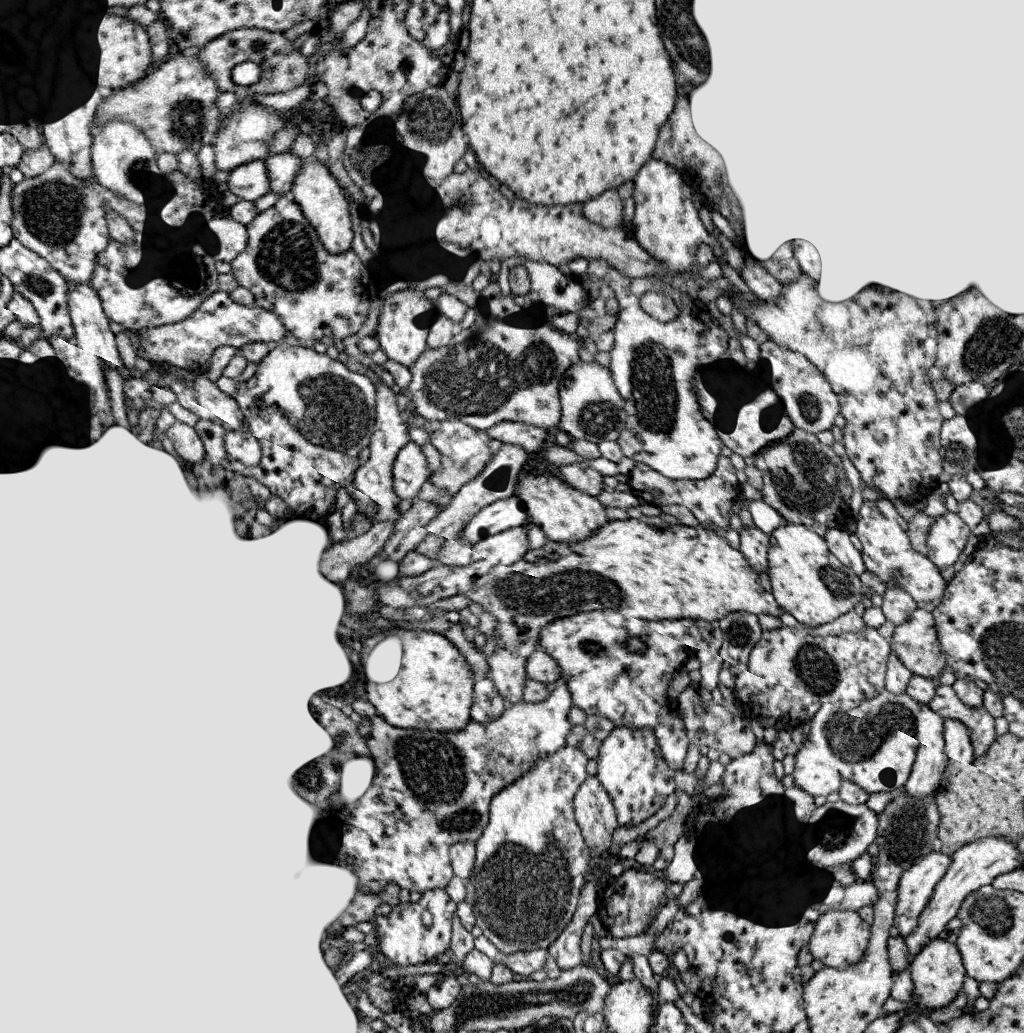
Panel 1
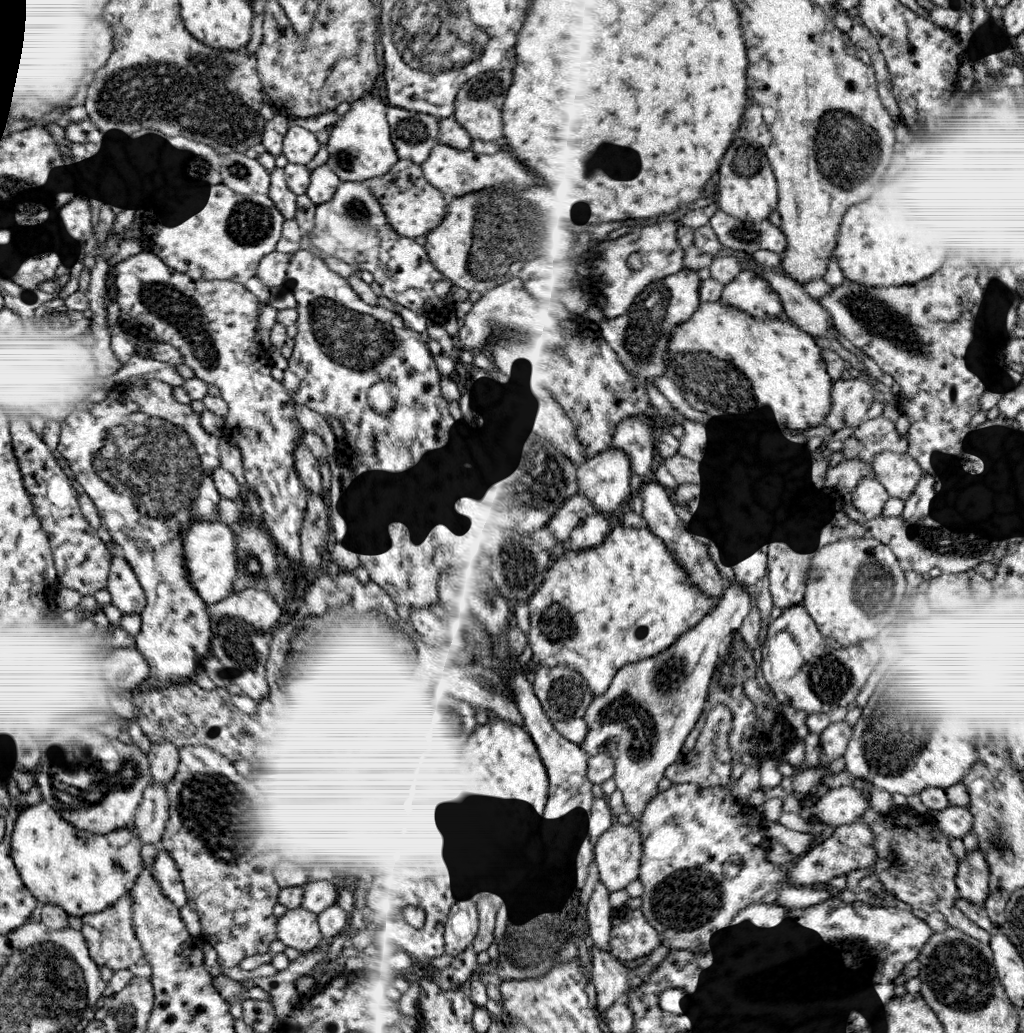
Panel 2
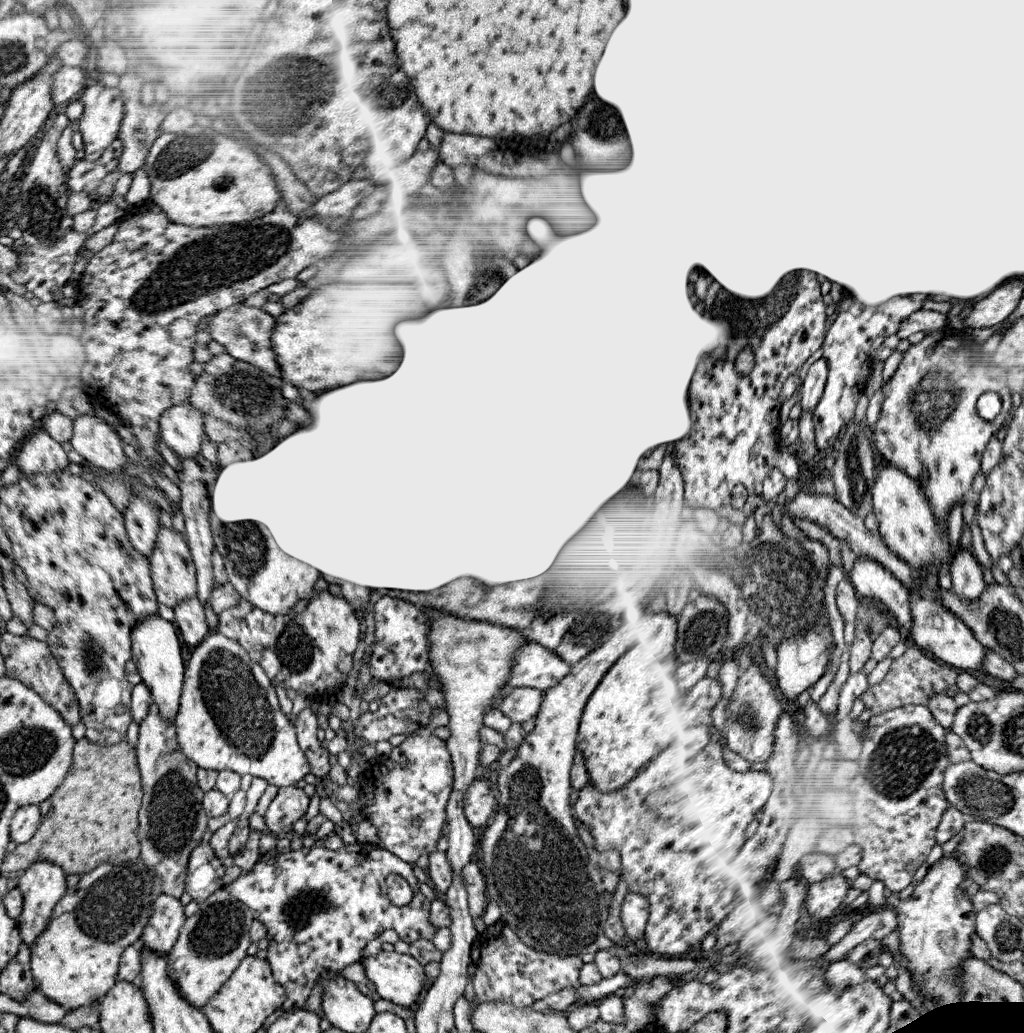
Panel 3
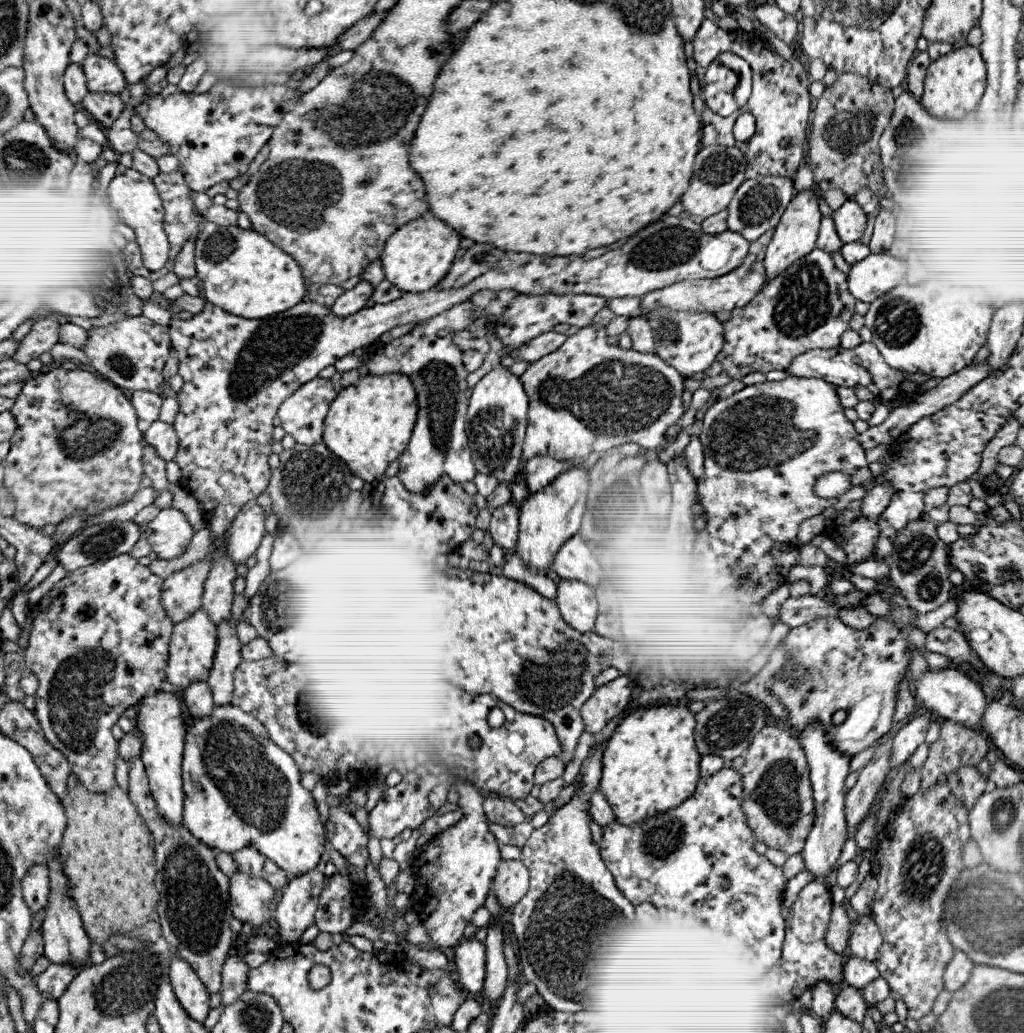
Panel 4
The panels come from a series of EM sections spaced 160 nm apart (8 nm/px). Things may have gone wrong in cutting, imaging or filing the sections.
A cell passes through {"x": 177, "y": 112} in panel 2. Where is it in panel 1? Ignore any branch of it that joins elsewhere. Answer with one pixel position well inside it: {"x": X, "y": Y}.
{"x": 172, "y": 102}

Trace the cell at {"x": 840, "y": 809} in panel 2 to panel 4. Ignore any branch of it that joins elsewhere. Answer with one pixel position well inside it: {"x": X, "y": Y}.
{"x": 239, "y": 786}

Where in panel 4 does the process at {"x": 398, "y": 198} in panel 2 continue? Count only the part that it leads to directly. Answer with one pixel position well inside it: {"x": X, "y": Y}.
{"x": 738, "y": 288}

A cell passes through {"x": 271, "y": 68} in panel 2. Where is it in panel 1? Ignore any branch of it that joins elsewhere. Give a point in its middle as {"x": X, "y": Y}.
{"x": 286, "y": 72}

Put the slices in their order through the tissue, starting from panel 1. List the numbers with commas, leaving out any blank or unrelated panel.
1, 4, 3, 2

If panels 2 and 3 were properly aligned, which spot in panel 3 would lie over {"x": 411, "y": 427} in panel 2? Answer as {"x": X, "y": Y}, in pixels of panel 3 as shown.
{"x": 720, "y": 391}

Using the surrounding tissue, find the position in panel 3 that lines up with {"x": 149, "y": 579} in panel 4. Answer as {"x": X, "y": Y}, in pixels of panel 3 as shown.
{"x": 103, "y": 500}

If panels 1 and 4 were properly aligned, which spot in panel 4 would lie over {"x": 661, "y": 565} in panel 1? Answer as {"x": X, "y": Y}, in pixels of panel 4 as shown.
{"x": 465, "y": 634}

